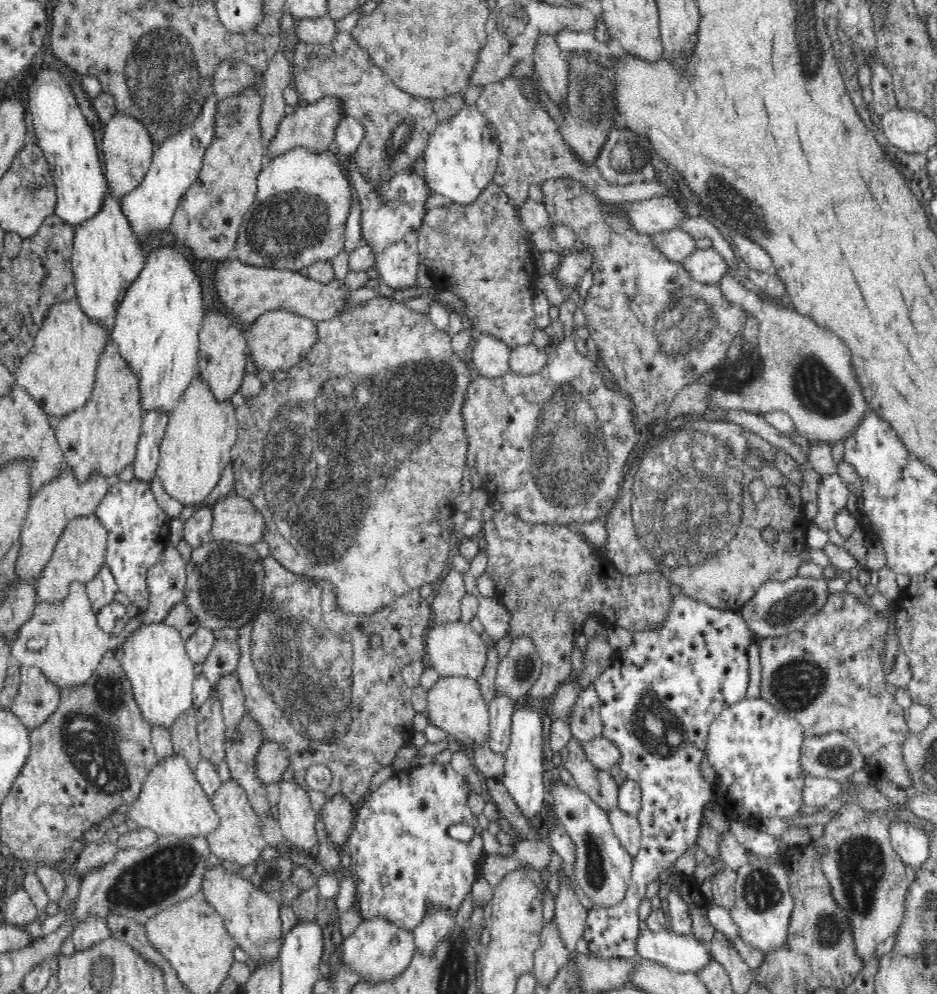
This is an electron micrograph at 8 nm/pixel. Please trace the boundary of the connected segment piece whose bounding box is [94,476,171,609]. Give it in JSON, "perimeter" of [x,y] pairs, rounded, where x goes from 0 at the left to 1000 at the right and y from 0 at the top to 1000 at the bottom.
{"perimeter":[[[145,479],[138,485],[127,484],[116,490],[100,516],[115,535],[112,566],[122,578],[127,595],[149,613],[158,611],[160,595],[157,576],[181,547],[182,522],[169,508],[160,488]]]}

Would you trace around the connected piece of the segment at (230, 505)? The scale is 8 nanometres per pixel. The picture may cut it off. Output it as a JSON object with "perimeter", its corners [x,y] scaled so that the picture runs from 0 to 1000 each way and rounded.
{"perimeter":[[[247,497],[226,508],[226,541],[270,548],[281,542],[283,525],[274,511],[260,500]]]}

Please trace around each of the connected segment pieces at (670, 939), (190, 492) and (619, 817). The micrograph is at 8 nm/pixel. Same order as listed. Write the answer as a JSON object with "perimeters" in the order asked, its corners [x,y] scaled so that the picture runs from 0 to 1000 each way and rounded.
{"perimeters":[[[[711,935],[698,939],[696,936],[682,938],[681,948],[679,948],[679,962],[689,966],[703,968],[709,972],[721,978],[737,978],[744,980],[746,975],[755,969],[756,966],[762,965],[758,961],[758,954],[753,950],[745,947],[741,941],[724,941]]],[[[209,372],[199,394],[187,405],[174,439],[168,468],[168,479],[176,495],[196,509],[220,510],[221,499],[231,489],[241,468],[247,465],[247,451],[253,439],[254,423],[247,403],[233,403],[227,392]]],[[[660,811],[651,814],[648,820],[655,839],[670,858],[678,862],[684,849],[684,829],[680,820],[666,818]]]]}

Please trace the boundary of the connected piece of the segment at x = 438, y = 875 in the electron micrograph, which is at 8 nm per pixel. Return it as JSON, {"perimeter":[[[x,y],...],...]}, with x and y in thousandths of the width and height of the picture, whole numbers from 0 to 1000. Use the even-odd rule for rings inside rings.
{"perimeter":[[[455,768],[422,776],[402,795],[396,796],[381,812],[381,821],[370,843],[369,850],[376,866],[374,871],[382,898],[380,914],[384,914],[385,928],[395,923],[410,923],[430,936],[442,938],[449,926],[463,913],[479,915],[487,922],[488,914],[496,902],[504,897],[504,890],[512,877],[509,865],[514,863],[515,834],[510,829],[510,821],[504,818],[499,809],[503,798],[496,783],[480,769]],[[487,829],[498,829],[507,835],[501,847],[489,846],[478,840],[478,833]]]}

